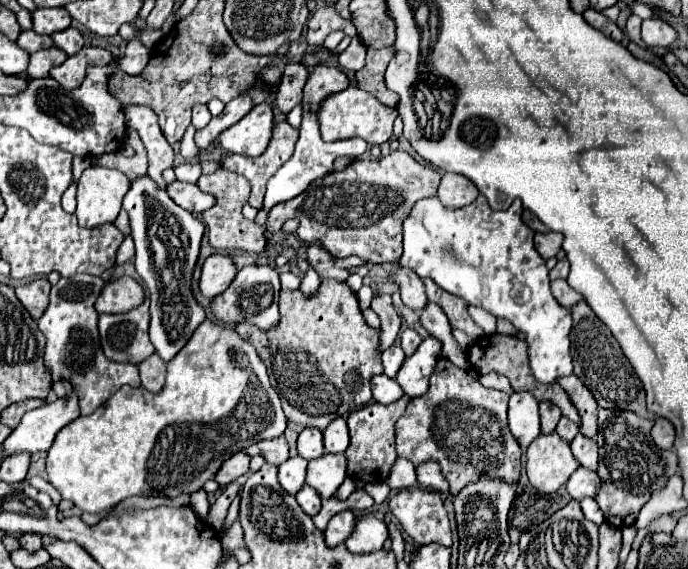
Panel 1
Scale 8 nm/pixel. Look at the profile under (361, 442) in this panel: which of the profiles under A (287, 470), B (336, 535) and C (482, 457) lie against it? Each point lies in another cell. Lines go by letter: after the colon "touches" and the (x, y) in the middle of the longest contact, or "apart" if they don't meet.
A: apart
B: apart
C: touches (394, 428)

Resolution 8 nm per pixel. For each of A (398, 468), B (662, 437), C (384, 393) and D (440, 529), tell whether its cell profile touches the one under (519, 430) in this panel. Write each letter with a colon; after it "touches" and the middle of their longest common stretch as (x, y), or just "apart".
A: apart
B: apart
C: apart
D: apart

